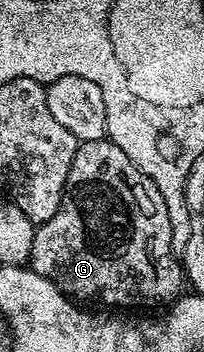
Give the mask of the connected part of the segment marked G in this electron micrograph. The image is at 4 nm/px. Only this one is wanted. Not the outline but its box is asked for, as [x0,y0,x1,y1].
[28,138,184,309]

